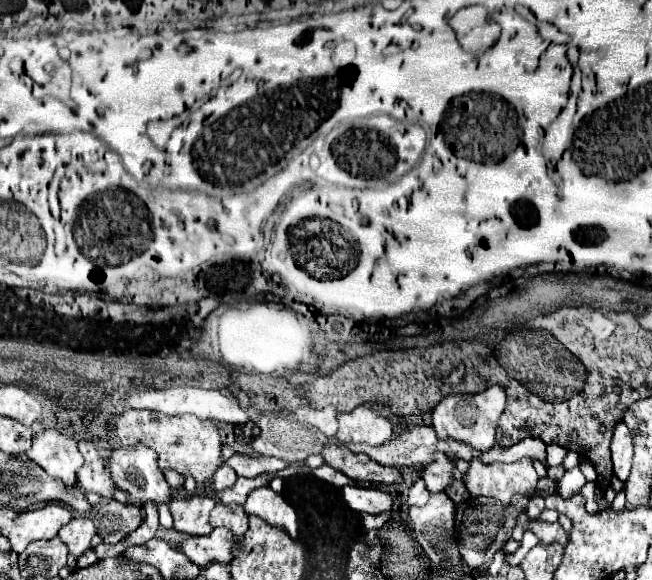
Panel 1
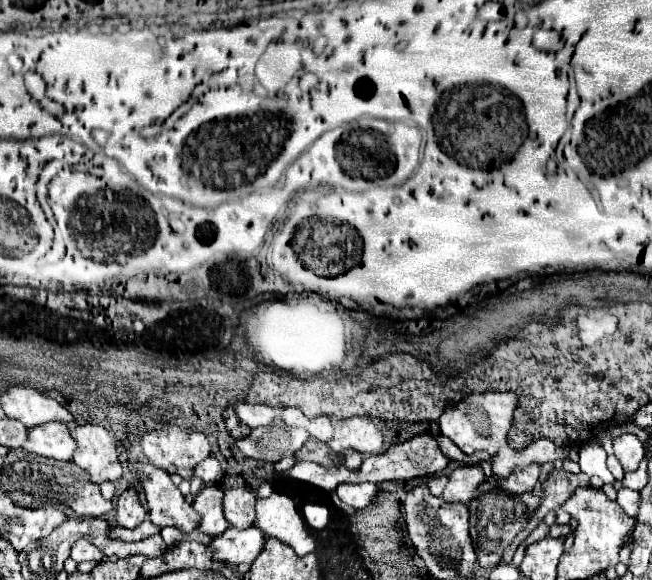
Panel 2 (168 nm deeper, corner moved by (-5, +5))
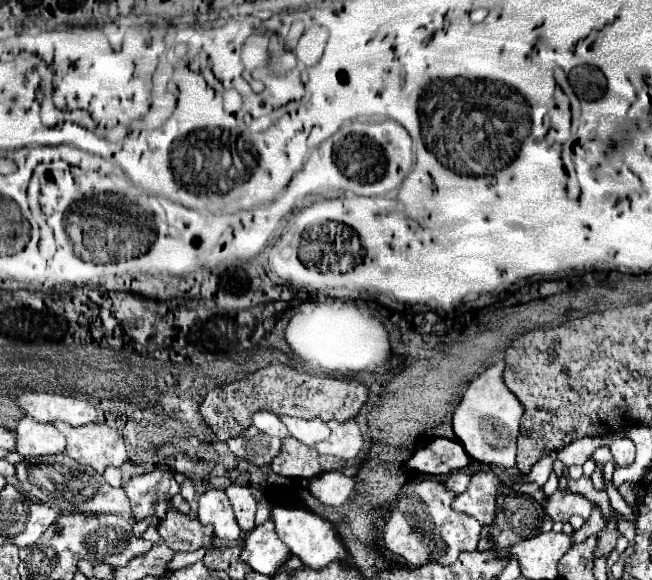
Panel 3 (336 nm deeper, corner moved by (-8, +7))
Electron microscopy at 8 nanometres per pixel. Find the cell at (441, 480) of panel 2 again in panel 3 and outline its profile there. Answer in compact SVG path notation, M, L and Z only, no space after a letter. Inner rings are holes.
M452 472L446 476L446 486L452 488L454 492L464 492L470 484L470 478L472 474L466 474L466 472Z

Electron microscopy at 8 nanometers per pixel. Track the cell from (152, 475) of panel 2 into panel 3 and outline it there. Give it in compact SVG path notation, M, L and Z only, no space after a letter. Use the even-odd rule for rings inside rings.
M168 508L166 518L158 524L158 534L166 540L168 548L172 552L194 552L198 548L214 548L214 532L210 526L202 526L198 520L190 520L186 514L176 512L174 508Z

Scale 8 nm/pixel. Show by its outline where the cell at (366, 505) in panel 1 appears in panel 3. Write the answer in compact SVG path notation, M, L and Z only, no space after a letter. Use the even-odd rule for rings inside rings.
M330 470L320 476L308 478L308 492L324 506L342 506L354 492L356 480L344 472Z

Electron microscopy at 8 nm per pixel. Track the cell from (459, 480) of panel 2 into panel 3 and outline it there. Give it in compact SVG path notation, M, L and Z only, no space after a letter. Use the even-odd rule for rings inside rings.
M480 470L472 476L468 490L452 502L452 508L474 516L480 524L494 524L498 488L500 480L496 478L496 474L490 470Z

